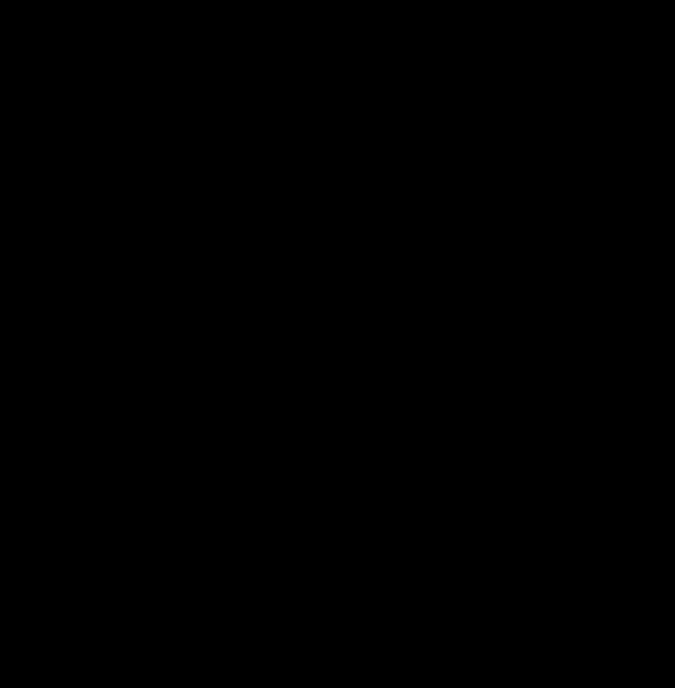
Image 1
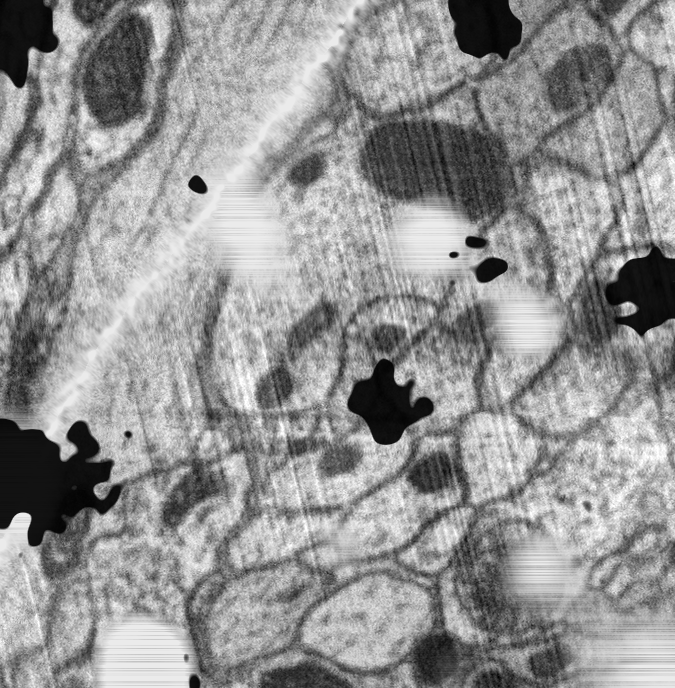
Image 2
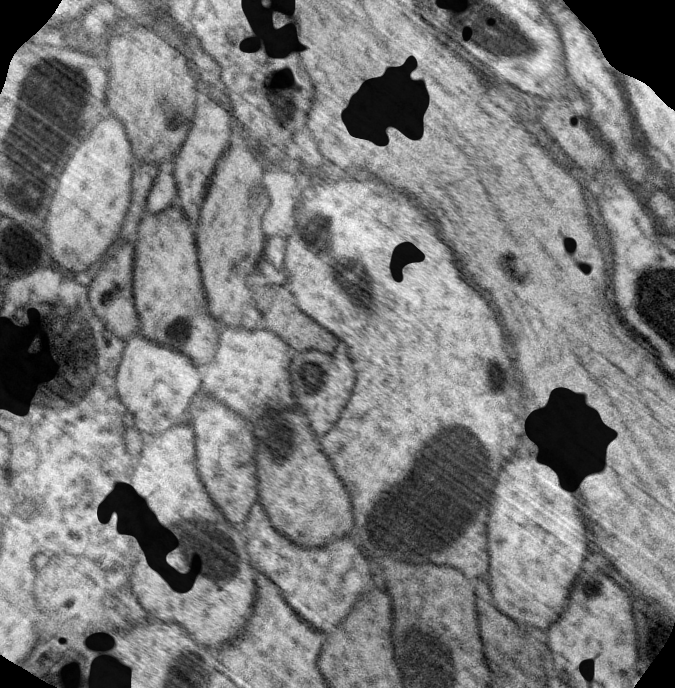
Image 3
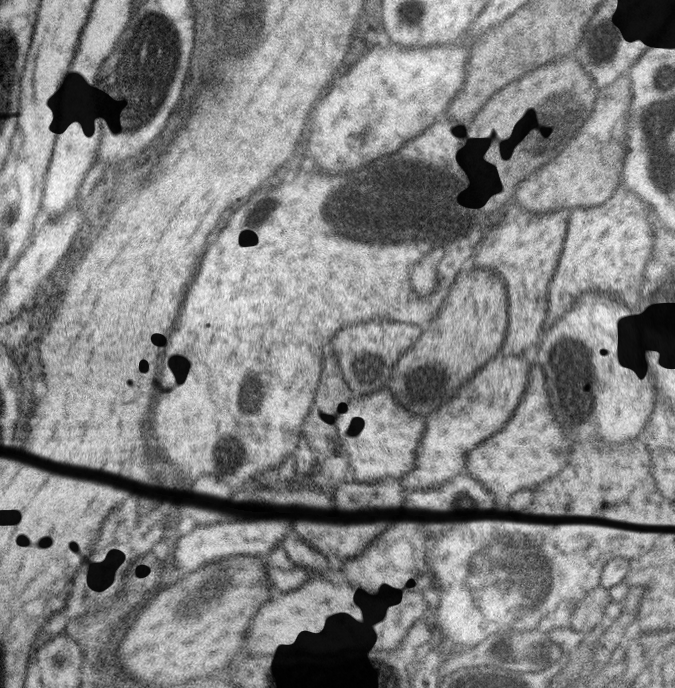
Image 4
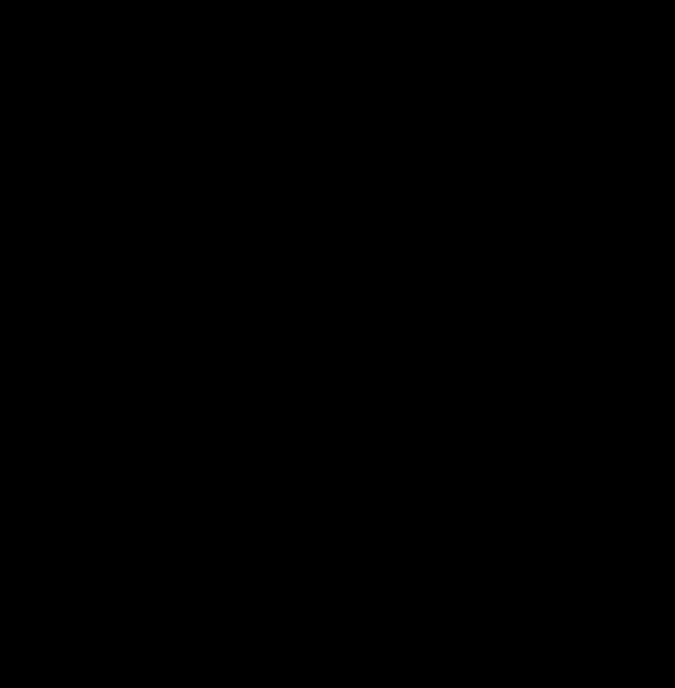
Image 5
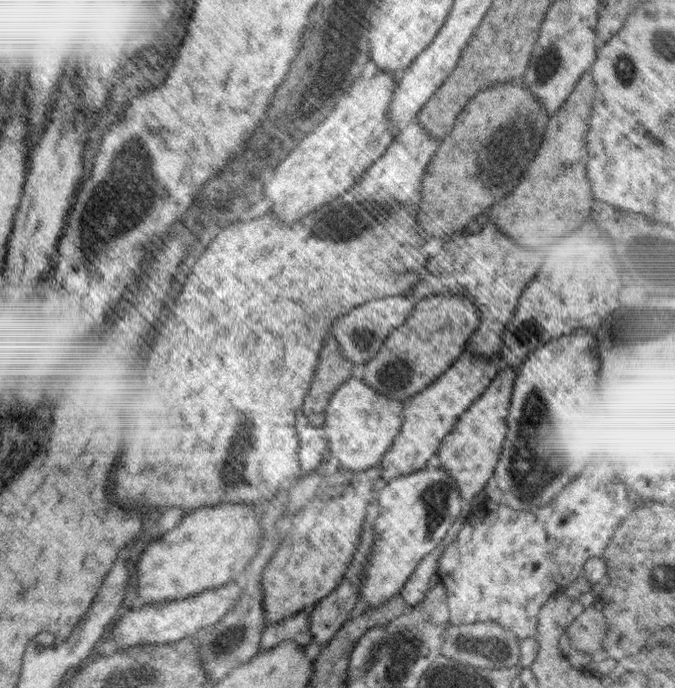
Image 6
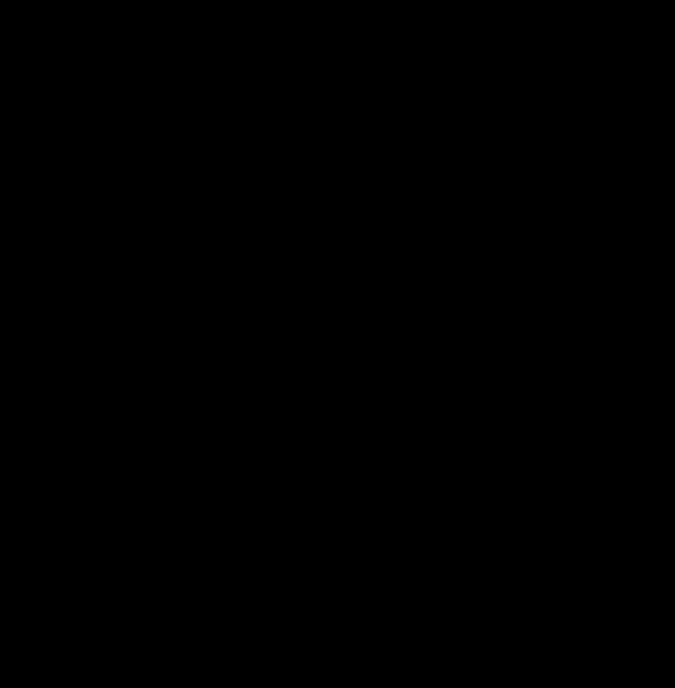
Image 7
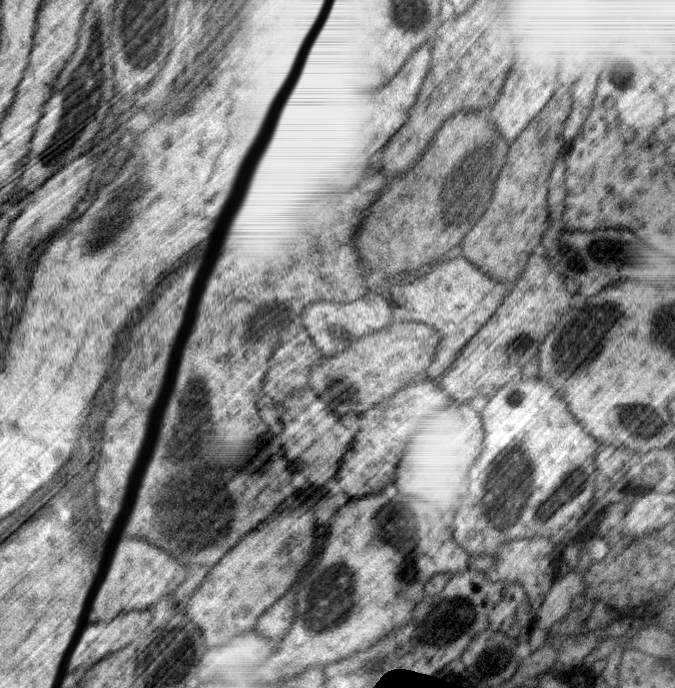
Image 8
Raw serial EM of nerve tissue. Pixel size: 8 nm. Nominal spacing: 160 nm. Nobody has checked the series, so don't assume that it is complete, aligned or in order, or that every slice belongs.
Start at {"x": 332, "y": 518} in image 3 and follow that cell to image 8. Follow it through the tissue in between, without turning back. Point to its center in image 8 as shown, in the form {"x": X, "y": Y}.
{"x": 379, "y": 366}

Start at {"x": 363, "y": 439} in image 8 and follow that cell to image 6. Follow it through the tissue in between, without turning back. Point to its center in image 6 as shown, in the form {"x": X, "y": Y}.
{"x": 429, "y": 416}

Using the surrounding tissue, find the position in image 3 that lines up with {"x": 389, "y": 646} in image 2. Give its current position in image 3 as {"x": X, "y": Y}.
{"x": 52, "y": 217}

